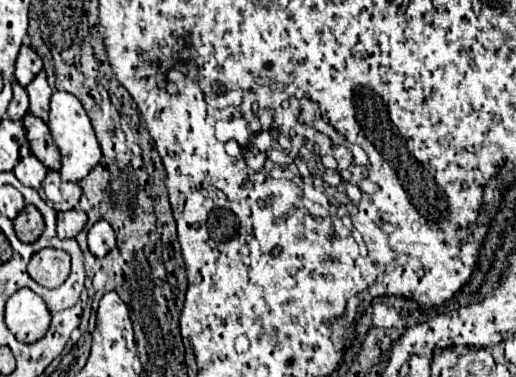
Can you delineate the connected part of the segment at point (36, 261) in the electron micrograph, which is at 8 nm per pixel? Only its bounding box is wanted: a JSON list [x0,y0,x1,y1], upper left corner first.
[27,248,71,288]

